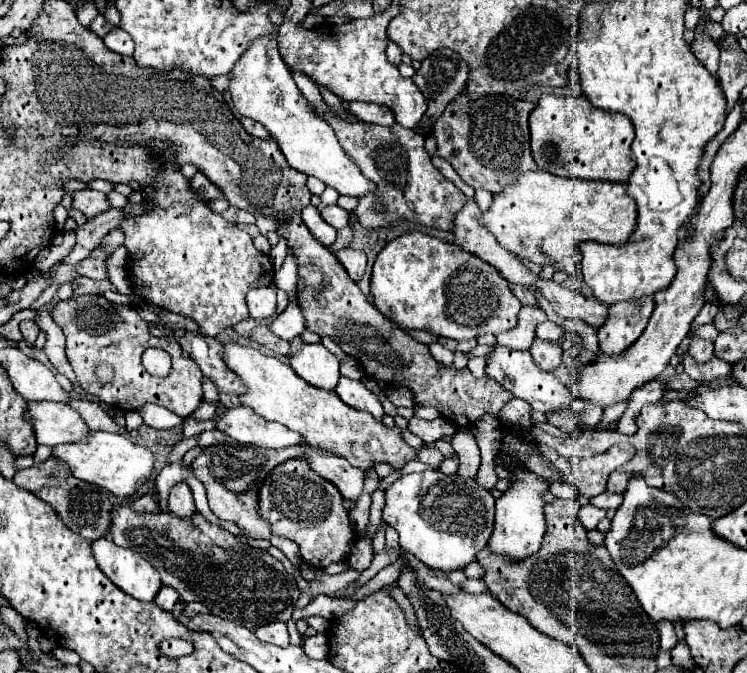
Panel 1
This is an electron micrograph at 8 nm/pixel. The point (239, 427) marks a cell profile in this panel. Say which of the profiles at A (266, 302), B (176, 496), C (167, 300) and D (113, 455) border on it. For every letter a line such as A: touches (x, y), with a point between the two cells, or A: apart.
A: apart
B: apart
C: apart
D: apart

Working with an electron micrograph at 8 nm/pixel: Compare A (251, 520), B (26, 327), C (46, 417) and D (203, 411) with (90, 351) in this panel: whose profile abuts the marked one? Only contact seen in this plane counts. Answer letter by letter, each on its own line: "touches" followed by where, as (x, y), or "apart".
A: apart
B: apart
C: apart
D: touches (197, 406)

